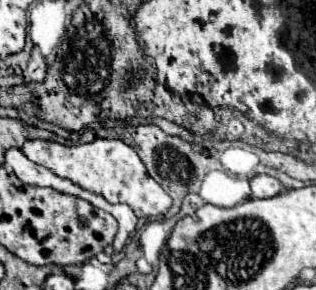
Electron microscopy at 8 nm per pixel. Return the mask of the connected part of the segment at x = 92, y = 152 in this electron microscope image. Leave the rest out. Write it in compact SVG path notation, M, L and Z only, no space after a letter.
M27 139L23 153L37 165L79 183L81 187L103 195L109 203L127 203L137 217L165 215L171 207L171 197L147 173L139 155L121 139L95 139L81 145L63 145L47 139Z

